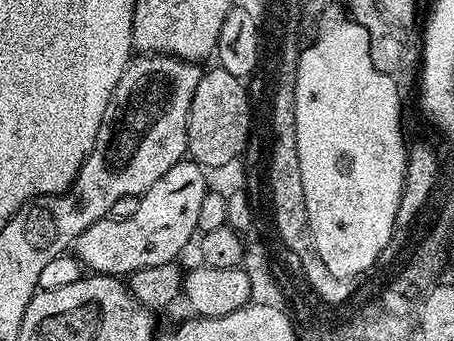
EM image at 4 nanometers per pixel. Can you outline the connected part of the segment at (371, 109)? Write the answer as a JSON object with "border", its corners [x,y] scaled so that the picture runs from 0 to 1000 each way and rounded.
{"border":[[[733,76],[725,100],[696,123],[689,147],[676,135],[661,150],[654,176],[654,220],[650,223],[650,411],[659,434],[659,504],[667,516],[667,575],[676,610],[676,645],[685,669],[685,692],[694,727],[703,739],[703,762],[720,774],[720,792],[753,821],[784,818],[784,804],[804,804],[813,789],[830,780],[835,751],[852,704],[861,704],[861,680],[870,657],[870,633],[879,622],[879,587],[892,537],[892,466],[896,460],[896,413],[883,396],[883,334],[874,326],[879,293],[866,261],[852,258],[852,235],[824,229],[804,202],[800,152],[800,103],[782,94],[778,76]]]}

